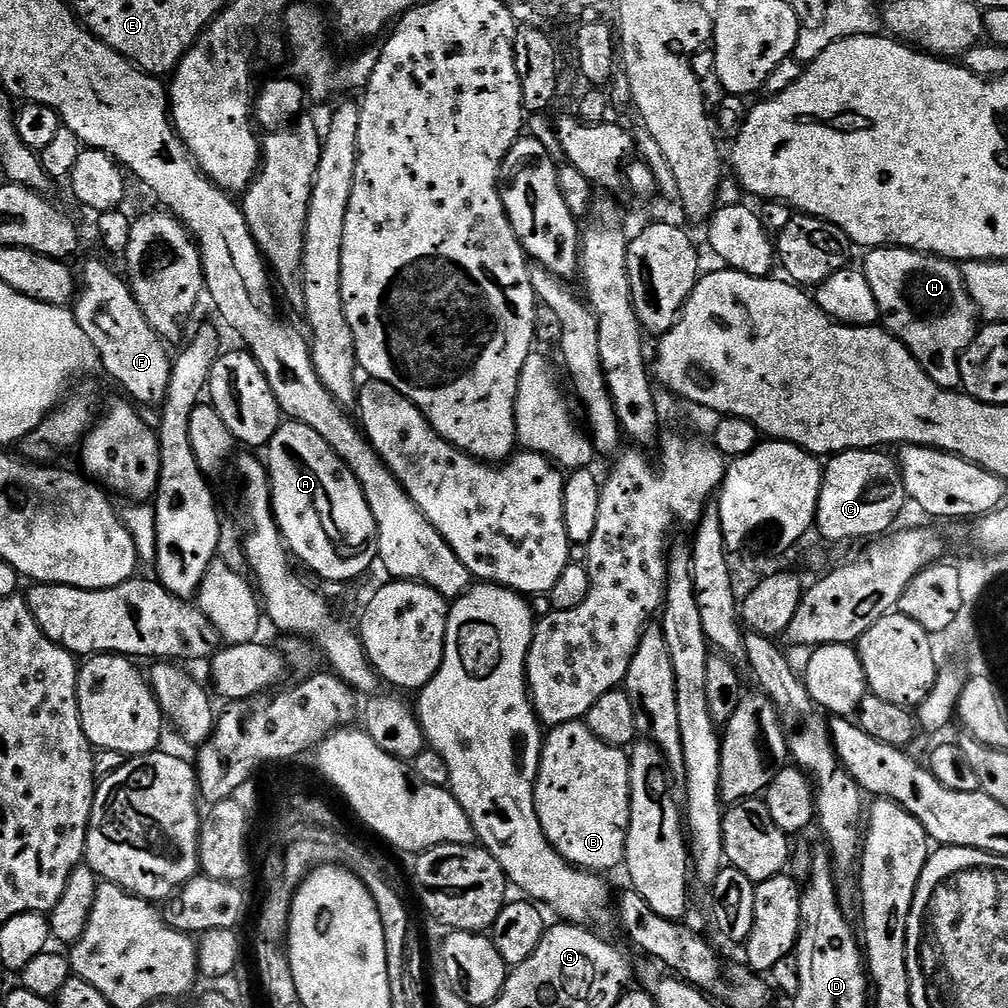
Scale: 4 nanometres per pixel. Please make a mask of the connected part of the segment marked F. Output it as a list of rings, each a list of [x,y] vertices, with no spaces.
[[[100,260],[86,261],[84,269],[78,272],[74,311],[78,326],[94,342],[102,368],[104,364],[105,370],[133,396],[131,399],[137,405],[163,405],[170,386],[173,357],[168,356],[169,345],[150,326],[146,314],[142,314],[127,279]]]

